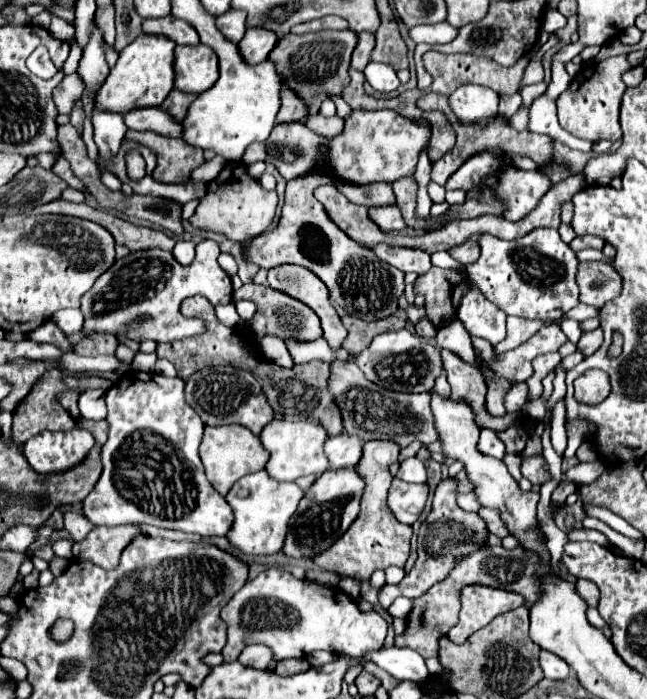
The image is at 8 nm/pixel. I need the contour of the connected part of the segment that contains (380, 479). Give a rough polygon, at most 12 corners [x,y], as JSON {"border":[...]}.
{"border":[[367,441],[355,467],[367,489],[355,525],[311,559],[367,581],[405,567],[411,527],[385,503],[395,441]]}

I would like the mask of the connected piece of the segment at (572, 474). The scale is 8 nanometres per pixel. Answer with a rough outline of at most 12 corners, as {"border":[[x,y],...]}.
{"border":[[583,461],[565,477],[575,483],[593,483],[603,471],[603,463]]}

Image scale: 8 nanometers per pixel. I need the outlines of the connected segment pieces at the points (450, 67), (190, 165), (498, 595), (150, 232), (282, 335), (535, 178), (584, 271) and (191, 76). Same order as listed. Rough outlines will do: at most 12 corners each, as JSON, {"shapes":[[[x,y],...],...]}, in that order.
{"shapes":[[[423,55],[435,79],[429,91],[451,95],[459,85],[513,95],[521,87],[527,55],[513,67],[489,57]],[[127,131],[159,153],[153,177],[183,183],[203,163],[203,149],[151,131]],[[487,585],[459,591],[459,621],[447,637],[459,645],[525,599]],[[65,199],[25,215],[71,215],[105,227],[117,245],[131,251],[171,251],[175,237],[127,223],[111,213]],[[247,283],[233,293],[259,303],[257,339],[313,341],[319,317],[293,297]],[[507,167],[491,189],[519,221],[537,206],[549,177]],[[603,261],[579,263],[579,301],[597,309],[621,293]],[[209,45],[175,47],[175,87],[199,95],[219,79]]]}

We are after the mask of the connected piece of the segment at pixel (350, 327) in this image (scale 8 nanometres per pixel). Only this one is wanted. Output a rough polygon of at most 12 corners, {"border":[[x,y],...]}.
{"border":[[343,315],[347,337],[341,347],[349,361],[357,357],[371,339],[383,331],[405,327],[403,319],[389,317],[375,323]]}

